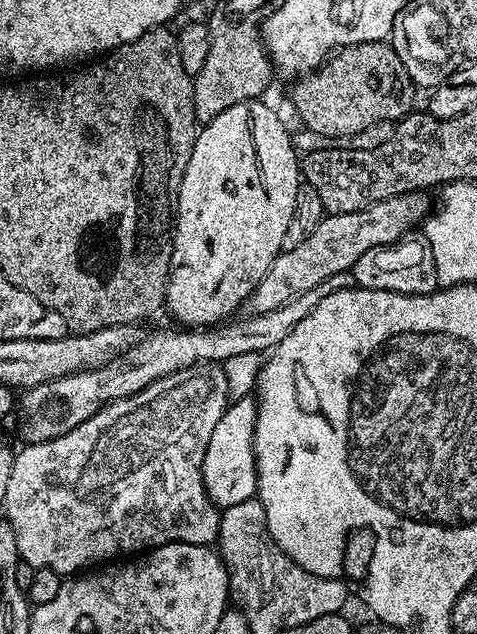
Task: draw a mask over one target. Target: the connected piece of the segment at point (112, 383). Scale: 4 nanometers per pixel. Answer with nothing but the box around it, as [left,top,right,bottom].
[18,272,357,444]

